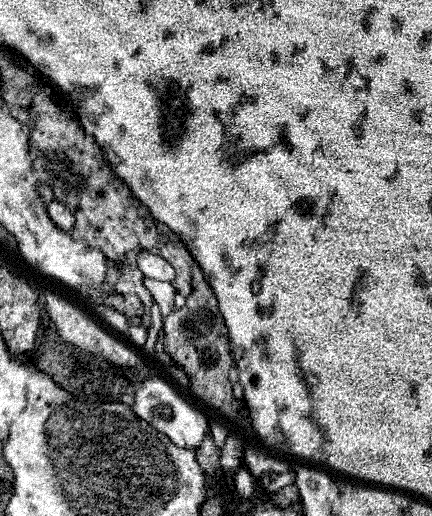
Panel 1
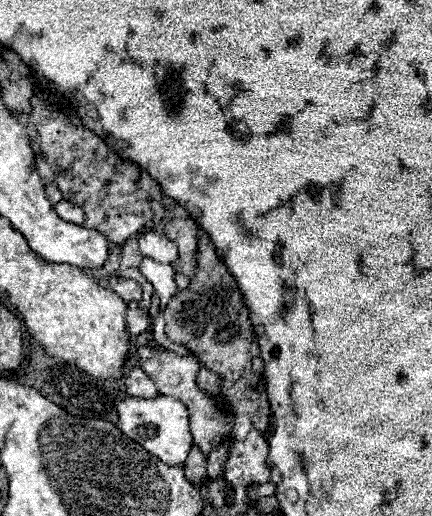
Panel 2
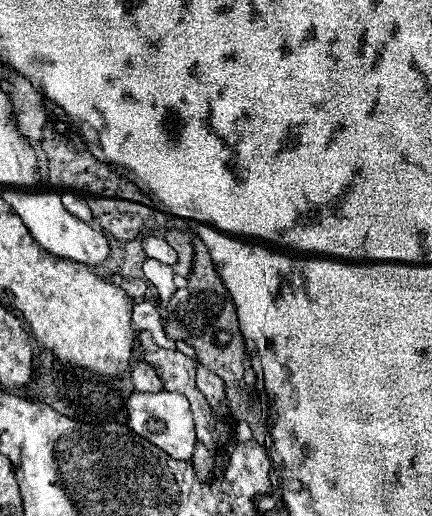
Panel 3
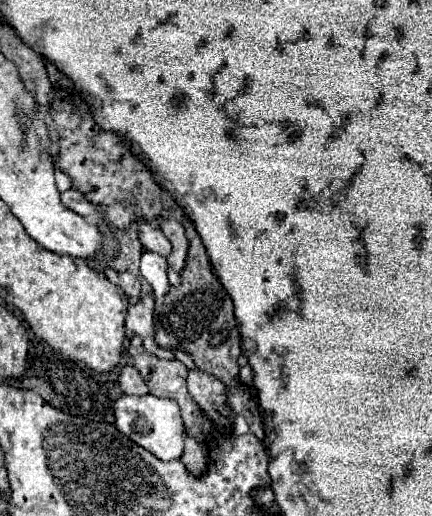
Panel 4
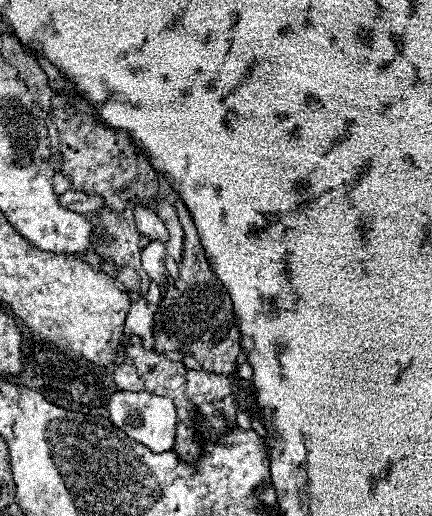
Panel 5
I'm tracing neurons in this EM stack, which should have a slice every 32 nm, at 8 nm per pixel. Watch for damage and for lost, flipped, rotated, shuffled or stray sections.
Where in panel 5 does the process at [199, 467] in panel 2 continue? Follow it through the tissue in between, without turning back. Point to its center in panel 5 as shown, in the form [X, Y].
[189, 449]

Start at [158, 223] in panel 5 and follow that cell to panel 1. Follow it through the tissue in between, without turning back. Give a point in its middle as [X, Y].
[155, 267]

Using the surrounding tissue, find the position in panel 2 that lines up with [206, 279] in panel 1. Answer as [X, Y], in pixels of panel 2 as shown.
[220, 253]

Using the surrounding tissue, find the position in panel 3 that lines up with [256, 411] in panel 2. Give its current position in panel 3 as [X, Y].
[254, 422]

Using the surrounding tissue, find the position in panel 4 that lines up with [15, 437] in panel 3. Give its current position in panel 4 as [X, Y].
[5, 421]

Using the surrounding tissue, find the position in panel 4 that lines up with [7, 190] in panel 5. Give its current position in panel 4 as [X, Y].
[10, 184]

